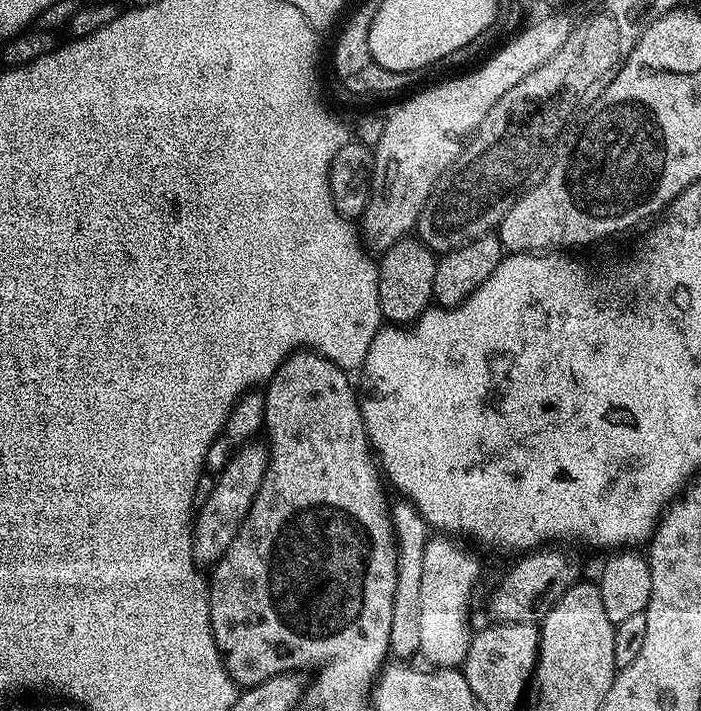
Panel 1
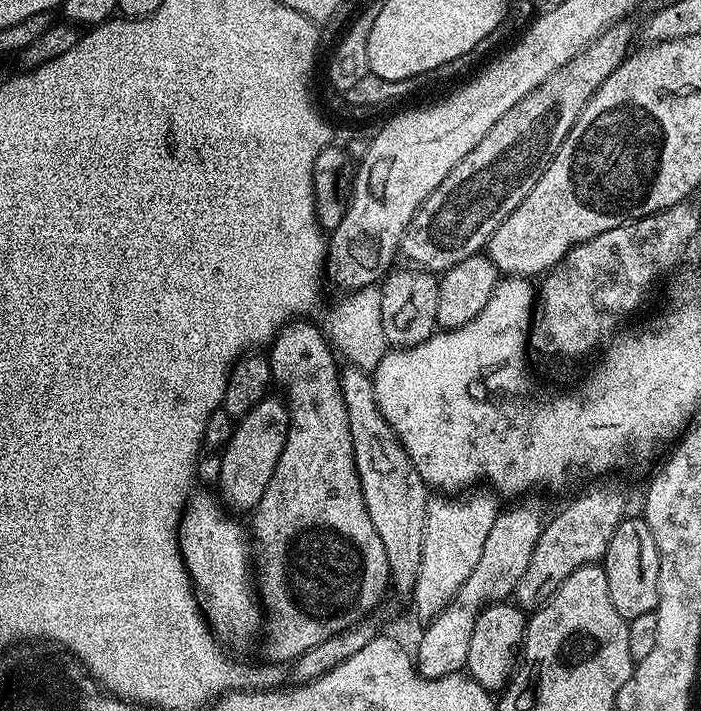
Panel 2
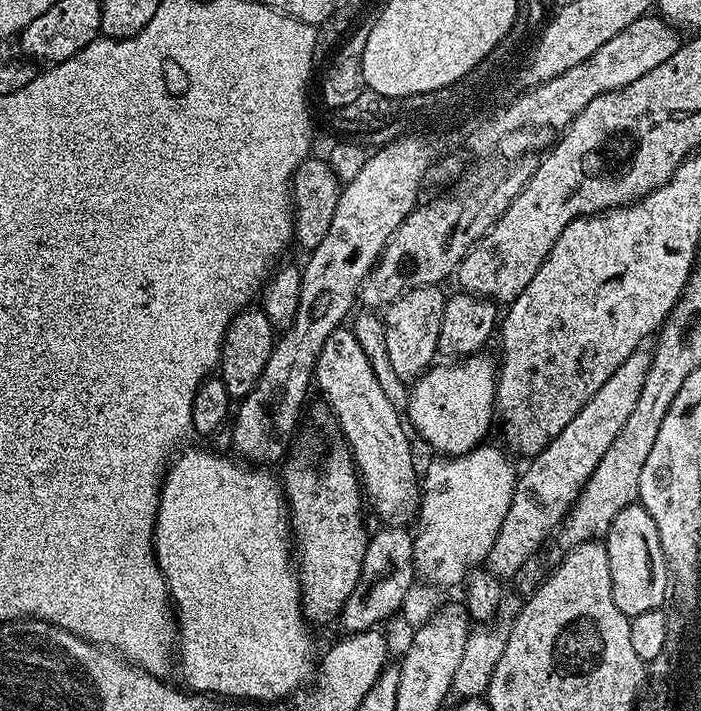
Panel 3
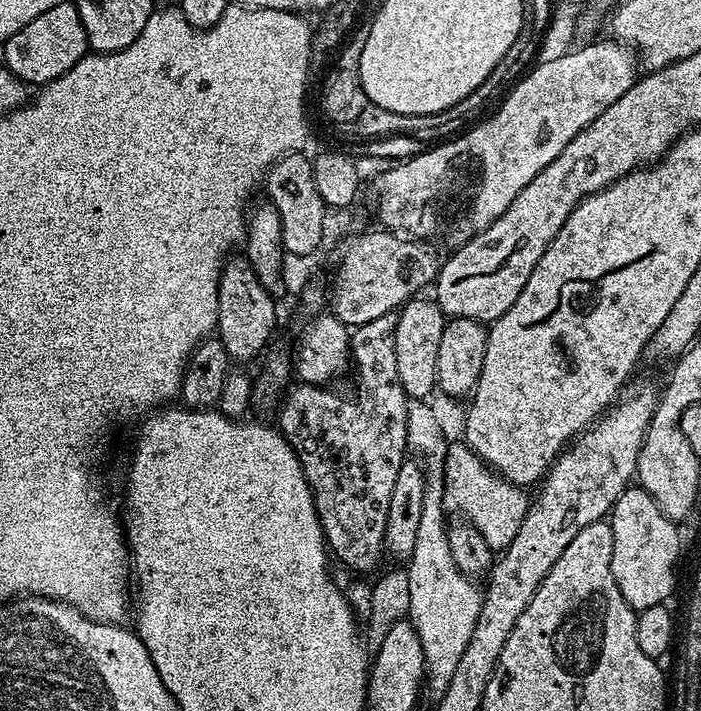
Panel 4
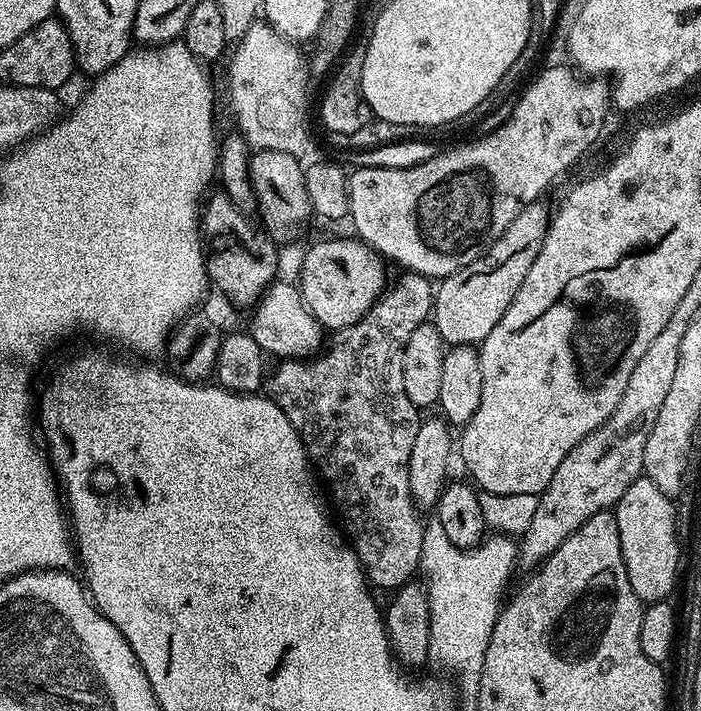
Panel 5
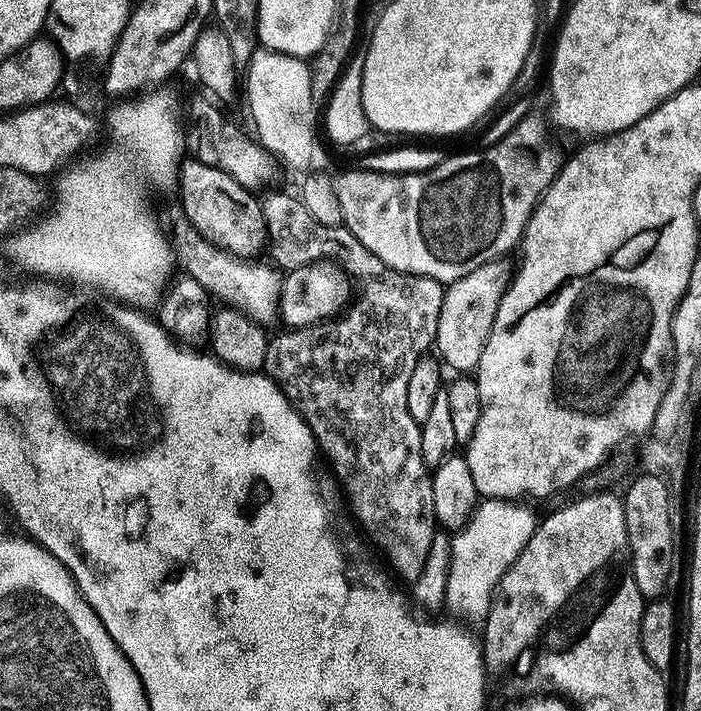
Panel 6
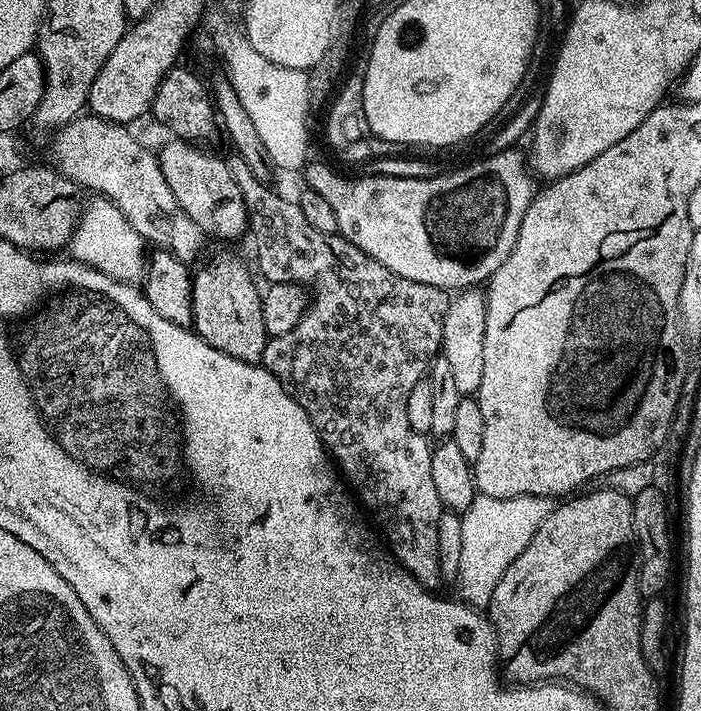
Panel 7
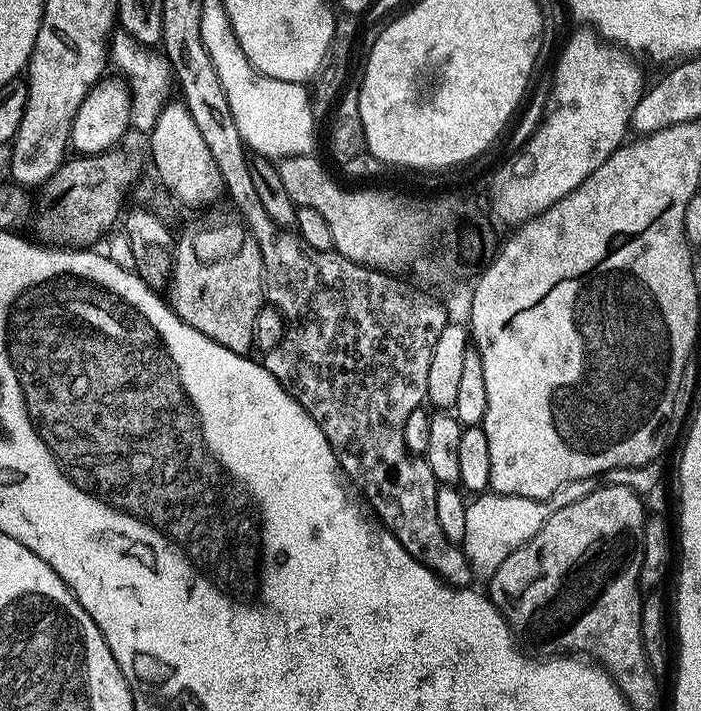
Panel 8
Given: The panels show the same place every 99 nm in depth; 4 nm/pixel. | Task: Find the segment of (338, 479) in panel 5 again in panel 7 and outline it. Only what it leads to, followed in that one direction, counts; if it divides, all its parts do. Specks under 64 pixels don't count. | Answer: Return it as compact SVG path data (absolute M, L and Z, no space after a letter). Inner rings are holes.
M229 155L227 161L230 174L234 174L234 182L238 182L238 190L242 190L242 198L248 207L248 226L250 237L252 236L253 242L256 243L257 265L255 264L255 267L258 272L258 267L260 267L260 272L265 276L265 281L268 284L298 284L301 286L313 284L312 292L310 288L310 303L304 309L304 317L297 322L296 329L291 332L290 338L269 339L264 351L263 367L267 368L270 374L274 374L274 378L278 378L278 382L294 398L294 402L298 402L298 406L302 406L302 410L310 418L310 422L320 436L320 441L324 444L329 457L342 473L343 479L350 485L351 491L358 497L359 503L365 509L368 507L372 511L373 517L371 516L371 519L373 521L376 519L380 523L380 528L384 531L385 536L383 539L386 541L391 555L425 588L439 589L442 573L438 558L438 518L442 511L442 505L438 498L438 490L434 490L434 474L430 474L432 448L424 441L427 439L410 426L410 418L406 418L406 402L410 402L410 392L418 386L420 380L425 379L432 361L441 351L444 342L444 319L450 303L449 293L438 286L414 282L410 278L402 278L398 274L394 274L389 268L382 266L376 260L371 260L360 248L355 248L353 244L349 244L343 238L337 239L337 244L332 248L331 242L328 241L331 239L325 233L314 230L314 226L310 226L310 222L306 222L306 214L302 214L299 203L292 201L291 204L290 201L275 196L271 192L273 190L271 187L258 182L258 178L254 178L254 174L250 174L250 166L246 166L246 162L242 162L240 156Z

